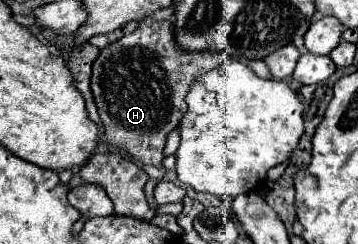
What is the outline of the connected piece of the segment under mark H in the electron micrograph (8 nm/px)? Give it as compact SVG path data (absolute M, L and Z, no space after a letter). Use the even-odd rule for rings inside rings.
M142 21L134 33L110 43L110 47L104 47L92 65L90 87L104 123L104 139L120 151L126 151L140 165L162 165L166 135L180 125L182 113L186 113L184 97L190 89L190 81L224 61L226 53L180 49L174 39L174 25L170 21Z

